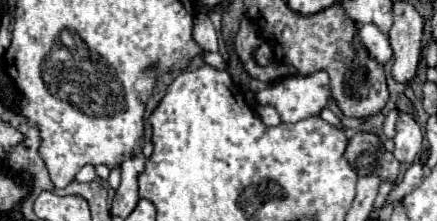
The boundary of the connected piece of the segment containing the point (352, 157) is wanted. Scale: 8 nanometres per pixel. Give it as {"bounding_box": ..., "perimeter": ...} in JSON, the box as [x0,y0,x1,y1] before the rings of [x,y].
{"bounding_box":[344,133,400,181],"perimeter":[[[370,133],[354,135],[348,141],[344,157],[358,175],[378,175],[394,181],[400,171],[400,161],[396,161],[396,157],[384,149],[378,137]]]}

